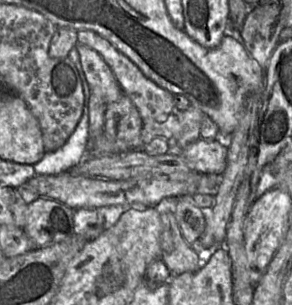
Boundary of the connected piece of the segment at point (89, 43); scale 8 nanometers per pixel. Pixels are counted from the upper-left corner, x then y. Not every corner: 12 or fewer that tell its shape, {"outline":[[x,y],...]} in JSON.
{"outline":[[77,30],[78,43],[112,70],[142,121],[175,111],[174,94],[145,76],[109,40]]}

